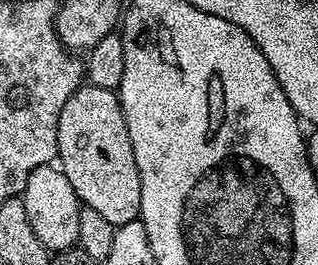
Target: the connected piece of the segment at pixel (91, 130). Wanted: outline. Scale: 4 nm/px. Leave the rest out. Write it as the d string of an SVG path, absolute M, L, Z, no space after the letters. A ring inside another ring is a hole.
M86 82L64 102L58 123L57 163L68 182L72 182L72 190L76 190L79 201L108 218L108 222L117 226L141 217L140 170L136 170L132 138L128 138L128 126L115 89Z

